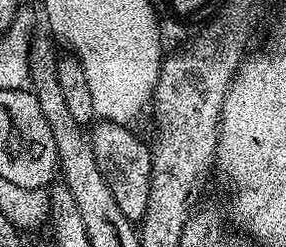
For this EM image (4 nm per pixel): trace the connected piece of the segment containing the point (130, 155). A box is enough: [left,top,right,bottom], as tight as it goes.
[91,120,153,220]

